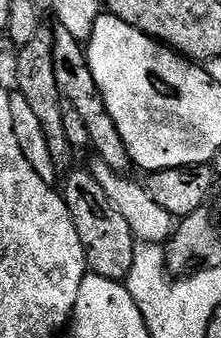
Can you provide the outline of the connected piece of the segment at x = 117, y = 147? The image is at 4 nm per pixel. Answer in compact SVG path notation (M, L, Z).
M57 25L53 29L53 54L55 81L59 83L64 104L75 107L75 112L83 118L83 124L87 127L89 145L97 152L96 158L107 163L111 171L122 175L128 174L134 168L133 160L127 151L127 143L123 143L123 135L119 135L119 127L115 127L115 119L111 119L111 111L107 111L107 103L103 103L99 83L95 83L95 75L91 75L86 46L77 41L75 35L67 31L67 27Z

